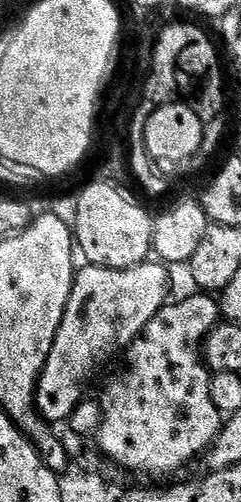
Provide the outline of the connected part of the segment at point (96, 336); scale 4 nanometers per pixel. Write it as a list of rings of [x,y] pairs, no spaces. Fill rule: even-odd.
[[[147,261],[128,269],[85,264],[77,270],[62,323],[36,388],[37,412],[43,420],[69,420],[83,400],[84,385],[96,367],[117,348],[126,349],[167,302],[167,272],[167,266],[158,261]]]

